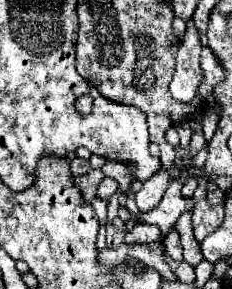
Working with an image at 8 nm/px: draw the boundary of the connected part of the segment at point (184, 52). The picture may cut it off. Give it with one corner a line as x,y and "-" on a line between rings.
192,19
186,21
186,27
186,35
178,49
174,79
170,83
170,93
180,103
190,103
198,95
198,87
204,81
200,71
200,35

